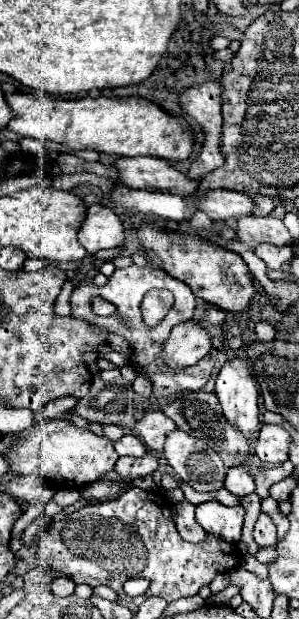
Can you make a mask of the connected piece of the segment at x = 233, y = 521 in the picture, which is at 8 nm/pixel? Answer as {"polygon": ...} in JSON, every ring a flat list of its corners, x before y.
{"polygon":[[207,501,197,505,197,523,205,531,223,537,229,543,239,541,243,519,245,519,245,509,241,503,233,507,227,507,219,501]]}

